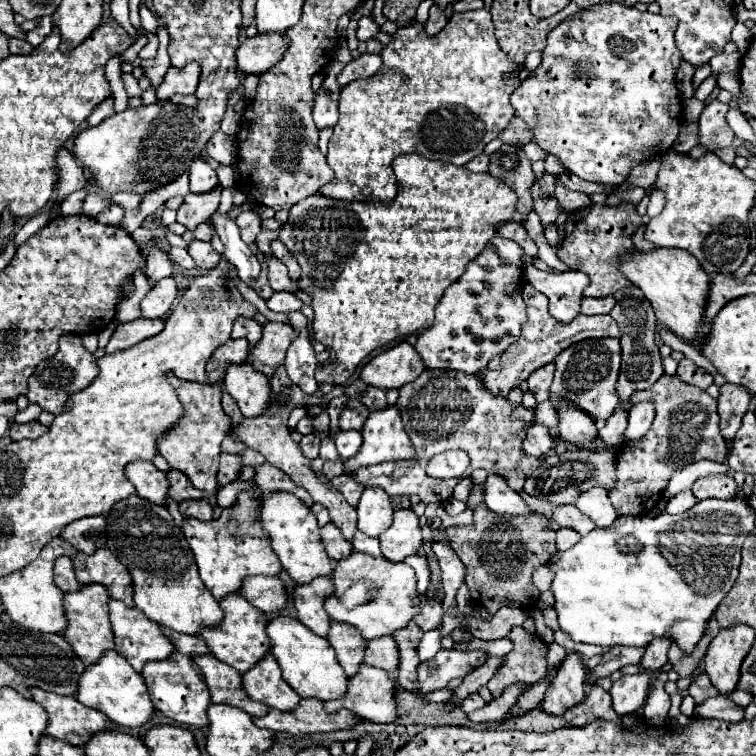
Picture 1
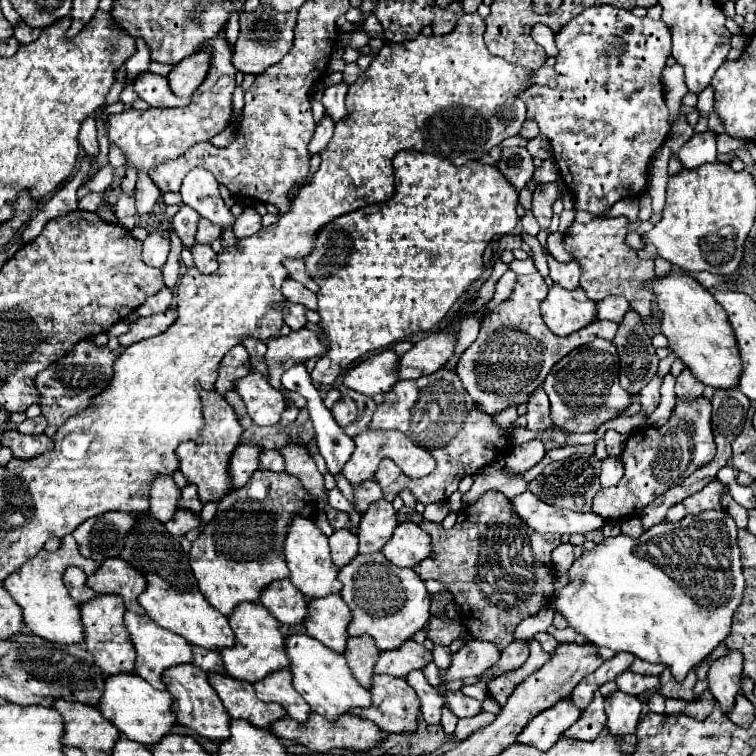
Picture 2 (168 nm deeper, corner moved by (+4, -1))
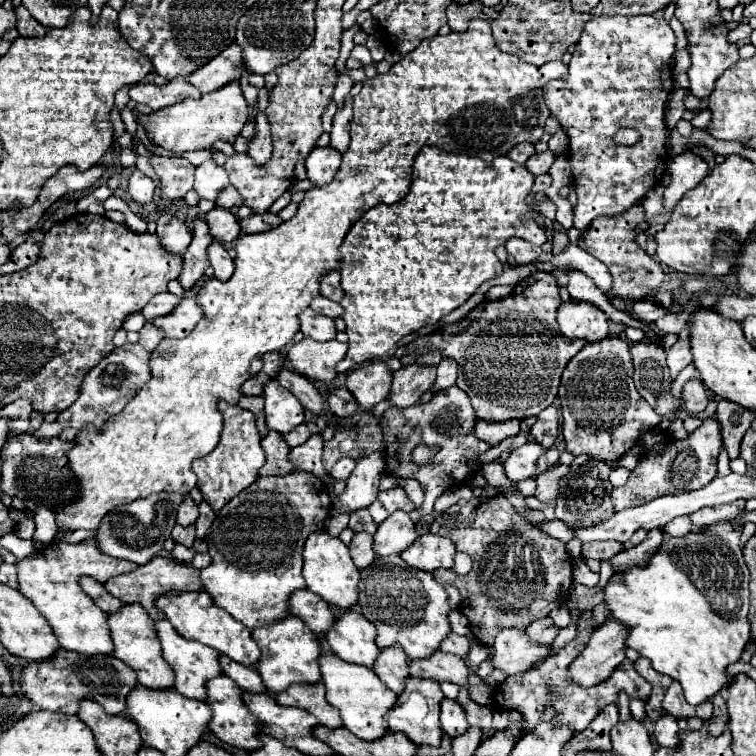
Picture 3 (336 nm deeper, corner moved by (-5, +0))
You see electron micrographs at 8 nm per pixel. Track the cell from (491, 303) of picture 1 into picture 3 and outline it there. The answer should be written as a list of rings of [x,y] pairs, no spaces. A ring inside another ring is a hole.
[[[401,367],[397,373],[393,373],[389,405],[399,409],[415,405],[419,397],[435,383],[435,371],[435,367]]]

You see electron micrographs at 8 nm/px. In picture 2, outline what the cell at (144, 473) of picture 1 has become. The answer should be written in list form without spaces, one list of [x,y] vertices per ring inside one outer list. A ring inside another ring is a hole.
[[[154,478],[152,490],[150,490],[150,510],[154,518],[160,522],[168,522],[176,510],[176,502],[180,498],[180,488],[174,484],[174,480],[168,478]]]

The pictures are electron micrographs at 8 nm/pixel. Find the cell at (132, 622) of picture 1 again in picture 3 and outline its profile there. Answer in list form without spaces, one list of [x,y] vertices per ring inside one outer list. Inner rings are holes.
[[[163,619],[157,621],[157,633],[159,633],[159,641],[163,647],[163,657],[167,659],[167,663],[173,667],[175,671],[175,691],[189,697],[189,699],[199,699],[205,701],[207,699],[207,691],[205,691],[205,683],[213,677],[223,675],[223,669],[219,665],[219,653],[215,649],[209,649],[207,645],[201,645],[197,641],[187,641],[183,637],[179,637],[179,633],[173,629],[173,625]]]

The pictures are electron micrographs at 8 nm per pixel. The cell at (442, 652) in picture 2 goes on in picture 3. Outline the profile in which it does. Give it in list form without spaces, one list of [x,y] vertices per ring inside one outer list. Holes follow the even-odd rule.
[[[461,687],[461,693],[459,693],[459,699],[457,699],[463,707],[465,707],[465,715],[467,715],[467,721],[471,727],[479,727],[481,733],[485,733],[485,737],[491,737],[497,729],[493,727],[493,713],[489,707],[481,707],[477,703],[473,703],[467,695],[467,689]]]

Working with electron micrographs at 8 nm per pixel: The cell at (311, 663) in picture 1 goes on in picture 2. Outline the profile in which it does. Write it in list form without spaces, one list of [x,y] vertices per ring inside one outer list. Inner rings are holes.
[[[290,634],[286,636],[286,656],[290,660],[288,670],[292,672],[292,686],[294,690],[310,704],[314,712],[328,720],[336,720],[340,714],[360,706],[370,706],[370,692],[362,688],[356,678],[352,676],[346,660],[342,654],[328,650],[324,644],[316,642],[308,634]]]

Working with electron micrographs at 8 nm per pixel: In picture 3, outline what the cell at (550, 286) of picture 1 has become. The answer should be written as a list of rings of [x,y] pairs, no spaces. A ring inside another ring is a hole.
[[[563,303],[557,309],[557,321],[563,337],[595,343],[607,337],[607,315],[591,303]]]

